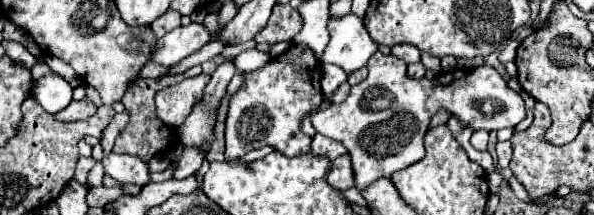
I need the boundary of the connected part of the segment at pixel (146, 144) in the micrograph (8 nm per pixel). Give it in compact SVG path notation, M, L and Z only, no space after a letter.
M193 66L189 68L187 72L183 74L177 74L177 76L165 76L165 78L159 78L159 80L151 80L151 78L139 78L137 82L133 82L133 86L127 90L125 94L125 108L131 112L131 120L129 124L125 126L125 130L121 132L121 136L115 140L115 146L113 146L113 152L117 154L131 154L131 156L137 156L141 158L143 162L149 162L153 156L165 152L169 146L173 146L173 136L171 130L165 130L163 122L157 118L155 114L155 94L167 86L173 86L185 78L191 78L191 76L199 76L203 70L201 66Z

